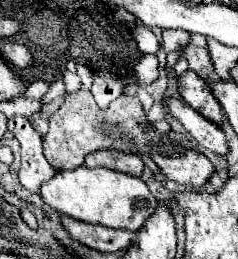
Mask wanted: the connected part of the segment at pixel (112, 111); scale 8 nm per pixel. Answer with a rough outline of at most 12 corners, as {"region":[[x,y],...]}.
{"region":[[68,94],[42,138],[54,170],[90,152],[148,154],[166,178],[200,188],[214,172],[184,134],[158,134],[140,100],[106,110]]}

